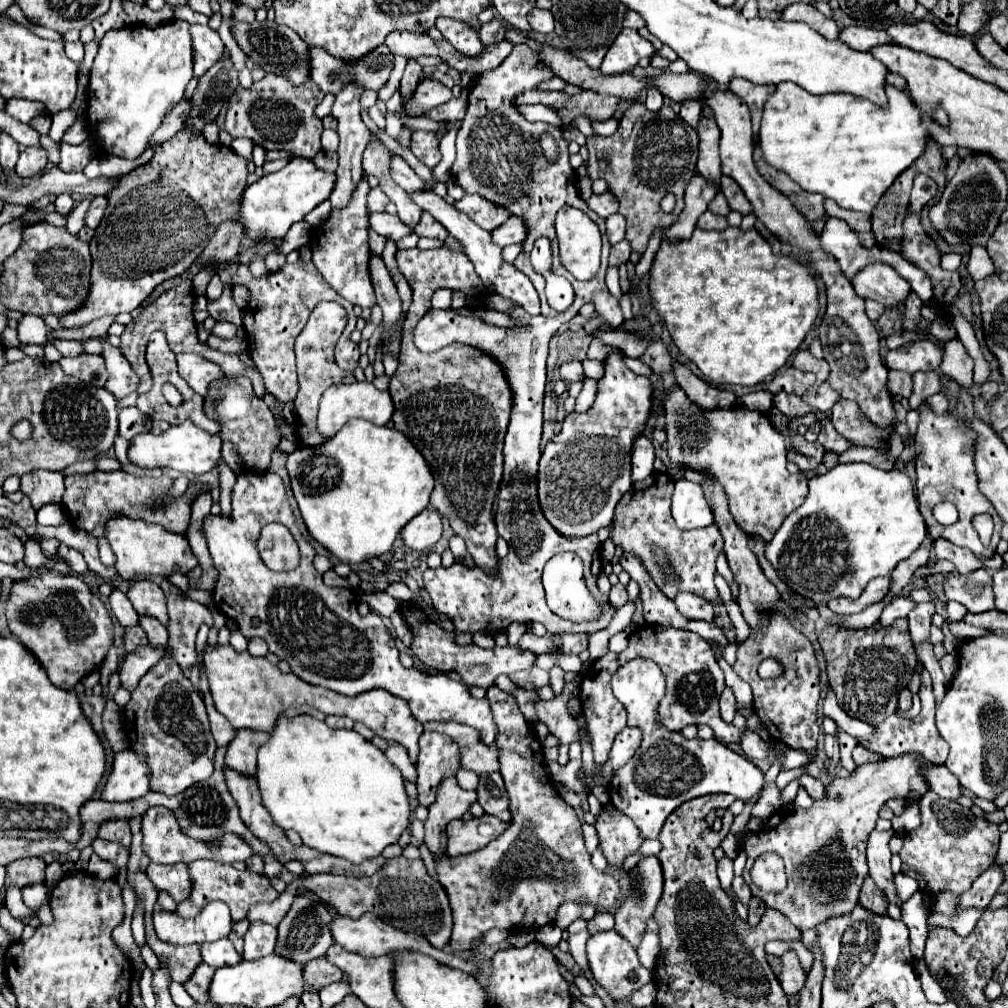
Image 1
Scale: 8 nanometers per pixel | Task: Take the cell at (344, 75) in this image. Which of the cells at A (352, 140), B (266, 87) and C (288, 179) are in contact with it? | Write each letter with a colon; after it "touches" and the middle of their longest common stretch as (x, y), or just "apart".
A: touches (349, 83)
B: touches (317, 85)
C: apart

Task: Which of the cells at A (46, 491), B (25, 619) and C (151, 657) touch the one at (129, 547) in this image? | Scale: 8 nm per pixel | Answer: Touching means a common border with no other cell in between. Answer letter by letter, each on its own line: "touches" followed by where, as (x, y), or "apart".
A: apart
B: apart
C: apart

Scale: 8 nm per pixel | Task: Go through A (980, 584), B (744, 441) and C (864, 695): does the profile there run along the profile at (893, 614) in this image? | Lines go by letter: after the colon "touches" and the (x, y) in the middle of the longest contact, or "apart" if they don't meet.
A: apart
B: apart
C: touches (891, 623)

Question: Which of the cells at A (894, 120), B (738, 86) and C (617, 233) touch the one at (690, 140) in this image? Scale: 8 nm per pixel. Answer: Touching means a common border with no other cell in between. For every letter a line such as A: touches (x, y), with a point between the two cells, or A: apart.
A: apart
B: apart
C: touches (625, 223)

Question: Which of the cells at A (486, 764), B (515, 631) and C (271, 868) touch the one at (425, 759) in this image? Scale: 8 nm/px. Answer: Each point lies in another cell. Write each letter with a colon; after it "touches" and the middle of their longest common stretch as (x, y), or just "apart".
A: touches (451, 738)
B: apart
C: apart

